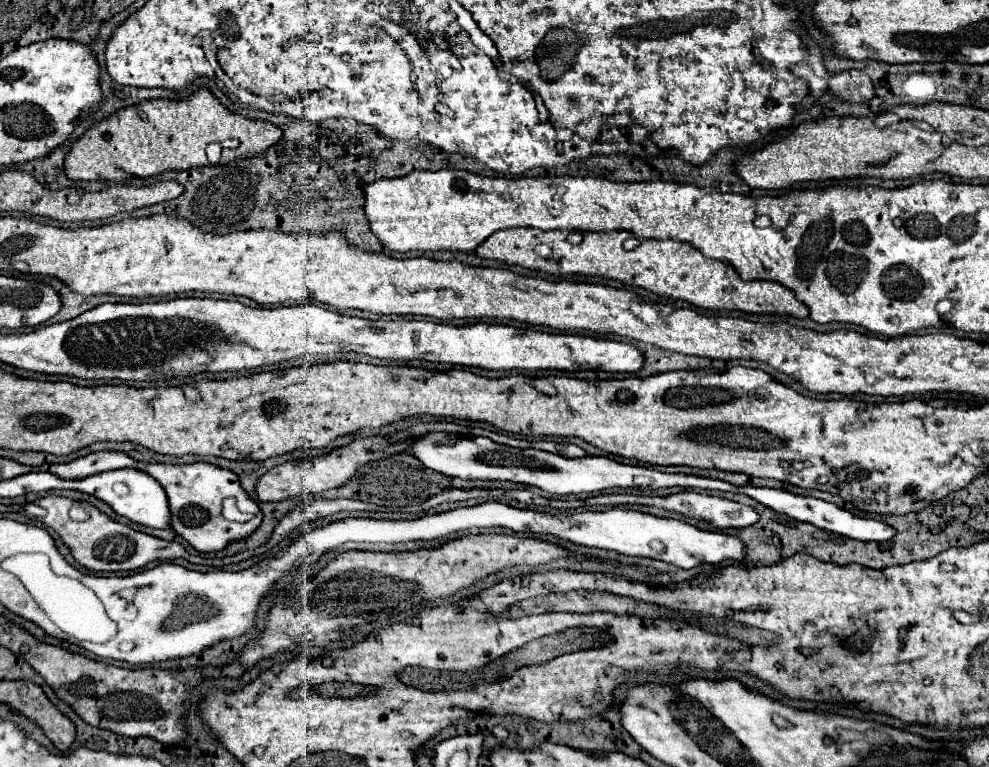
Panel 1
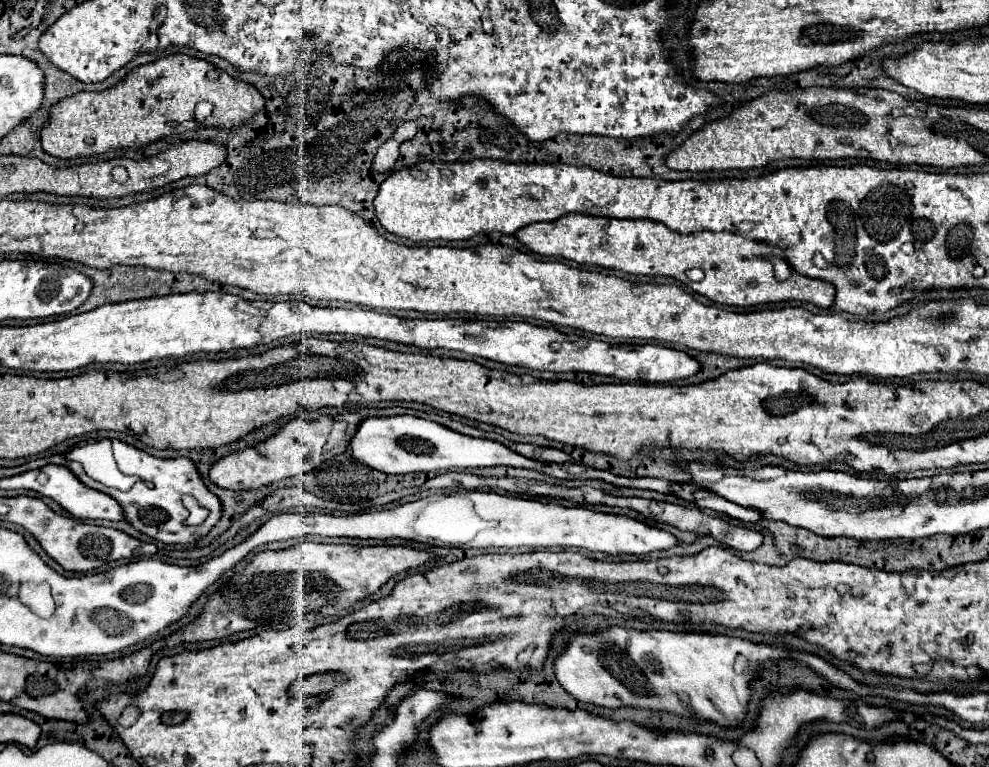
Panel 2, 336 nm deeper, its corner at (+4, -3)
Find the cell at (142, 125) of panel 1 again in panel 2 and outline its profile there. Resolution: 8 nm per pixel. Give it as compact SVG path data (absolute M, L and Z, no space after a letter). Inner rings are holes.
M183 53L161 57L153 63L135 67L123 81L119 81L113 89L101 91L101 93L75 93L71 97L65 97L61 103L55 103L49 111L49 123L41 129L41 145L49 155L61 157L61 159L73 159L73 157L85 157L85 155L101 155L111 149L127 149L127 147L143 147L151 141L157 141L161 137L169 137L173 133L193 131L201 127L195 121L195 105L199 101L213 103L213 113L205 119L203 127L241 127L245 119L249 119L255 111L263 107L261 93L239 79L233 79L229 73L219 71L219 79L209 79L207 71L211 69L211 63L189 57Z

